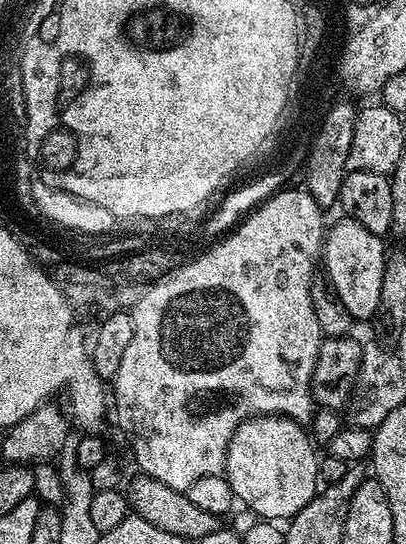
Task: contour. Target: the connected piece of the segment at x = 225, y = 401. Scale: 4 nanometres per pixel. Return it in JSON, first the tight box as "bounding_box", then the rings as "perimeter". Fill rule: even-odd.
{"bounding_box":[112,188,324,491],"perimeter":[[[283,188],[277,193],[266,199],[257,209],[253,209],[246,214],[244,218],[233,229],[229,231],[221,240],[215,241],[211,245],[210,251],[207,252],[205,258],[200,260],[189,260],[174,271],[167,275],[167,280],[163,286],[151,290],[150,294],[143,298],[142,304],[138,306],[138,311],[129,311],[132,316],[132,341],[128,343],[128,349],[124,351],[124,356],[120,363],[120,368],[116,371],[116,376],[112,380],[112,410],[118,413],[118,426],[124,433],[130,437],[130,446],[134,449],[134,458],[138,461],[138,466],[143,475],[148,478],[160,480],[160,484],[166,484],[168,488],[185,491],[192,488],[192,484],[196,484],[196,480],[200,480],[202,476],[212,476],[213,474],[222,474],[226,469],[226,453],[228,452],[228,444],[232,440],[232,436],[236,432],[236,428],[241,422],[248,418],[257,418],[263,414],[285,414],[293,415],[294,410],[294,378],[302,378],[308,380],[314,375],[314,365],[318,359],[318,349],[322,347],[322,339],[324,337],[319,322],[316,320],[316,308],[312,304],[312,288],[310,287],[316,281],[314,269],[319,269],[320,259],[322,256],[322,244],[324,241],[324,222],[322,226],[323,207],[316,204],[316,200],[312,200],[312,196],[304,188],[298,190],[290,190],[291,188]]]}

